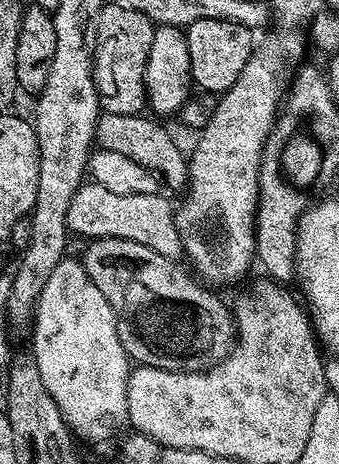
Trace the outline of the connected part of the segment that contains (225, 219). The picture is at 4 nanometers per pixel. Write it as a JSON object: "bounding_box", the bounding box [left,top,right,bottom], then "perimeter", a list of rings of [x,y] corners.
{"bounding_box":[175,26,307,284],"perimeter":[[[281,26],[278,30],[272,30],[264,35],[266,38],[262,42],[260,39],[254,45],[253,54],[247,64],[243,64],[243,72],[239,72],[239,80],[235,80],[235,84],[231,84],[231,88],[216,99],[213,115],[205,126],[200,127],[197,147],[194,148],[193,155],[190,153],[187,158],[189,180],[183,191],[185,199],[181,206],[179,202],[175,210],[175,224],[184,257],[189,257],[188,265],[192,273],[209,284],[233,282],[236,278],[243,277],[248,272],[249,265],[254,265],[255,262],[261,160],[265,157],[265,146],[273,132],[273,125],[277,123],[287,83],[295,67],[302,61],[300,58],[305,54],[305,42],[307,46],[306,35],[302,31],[301,35],[293,26]]]}

